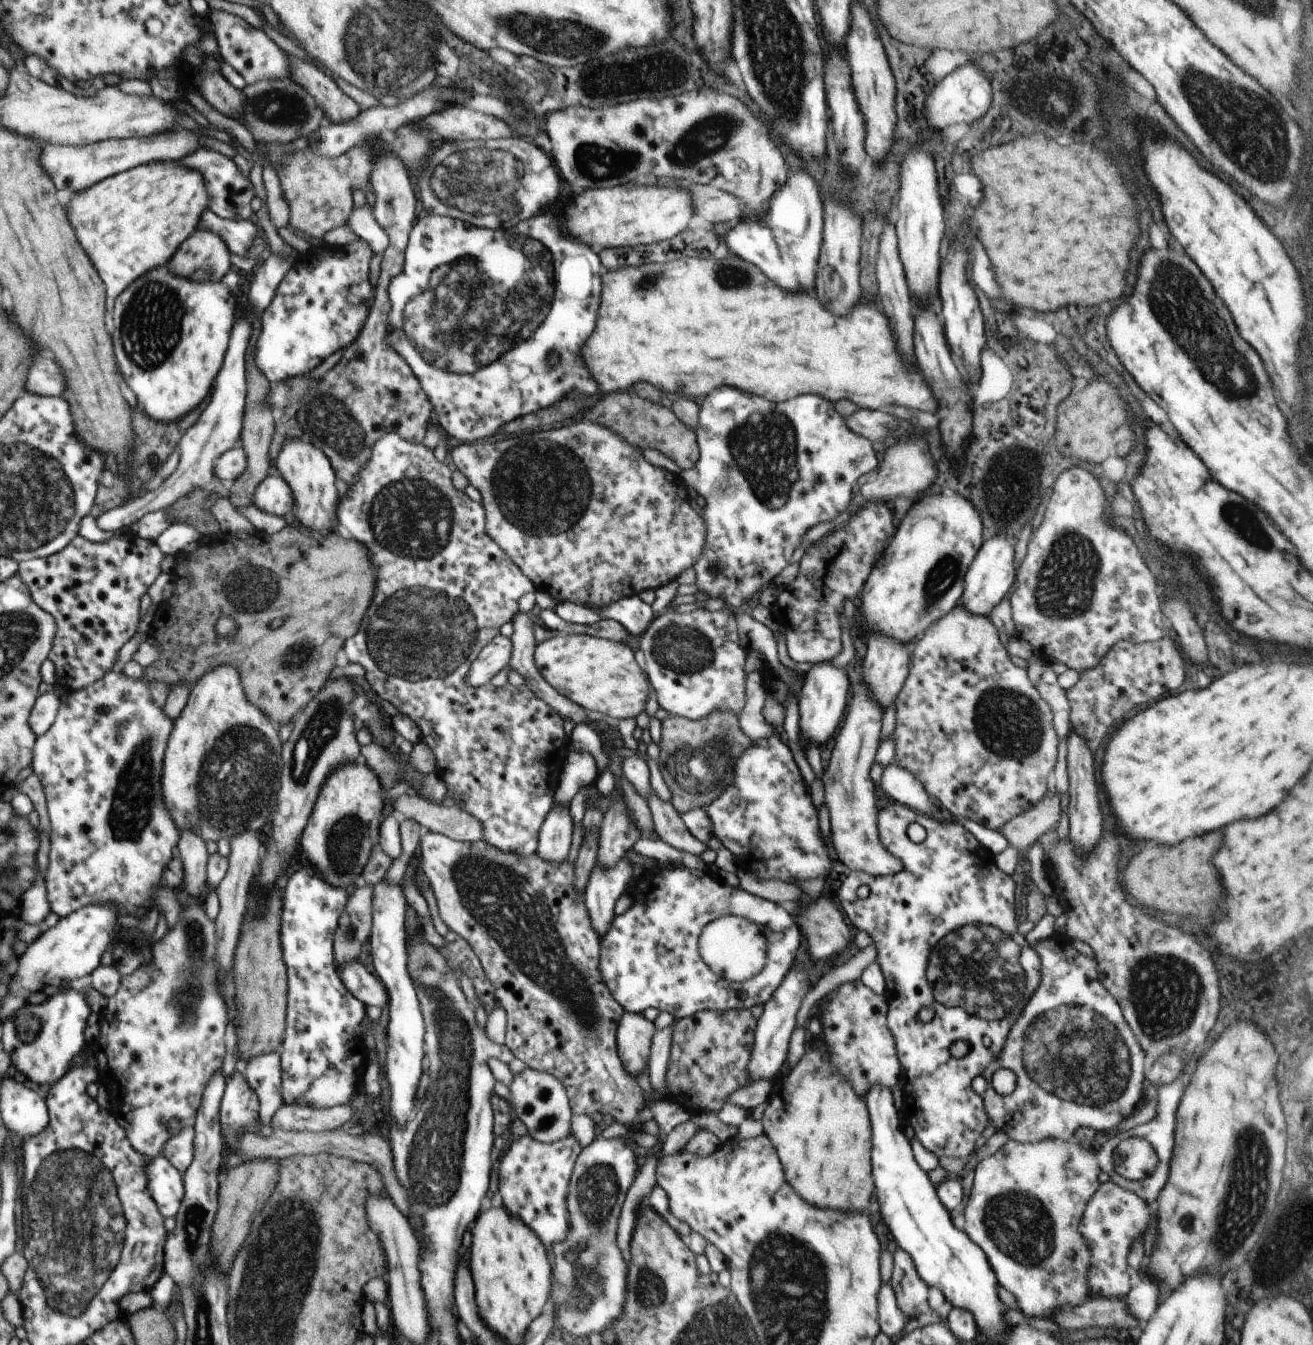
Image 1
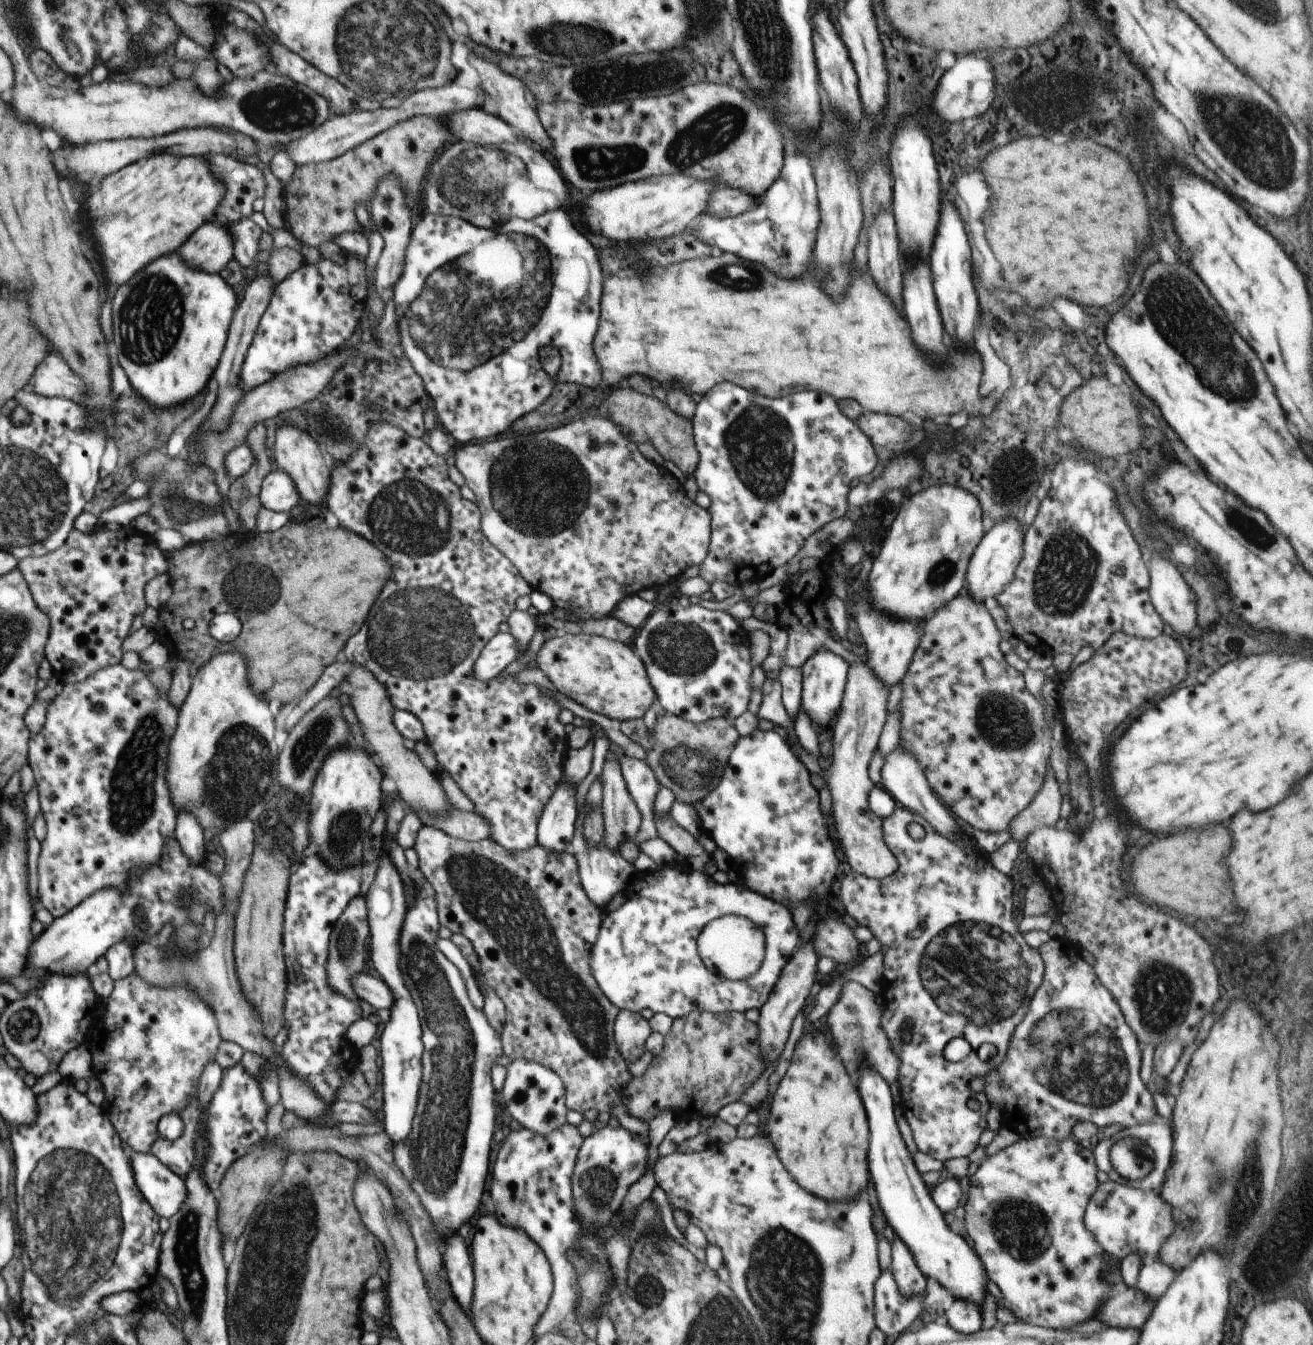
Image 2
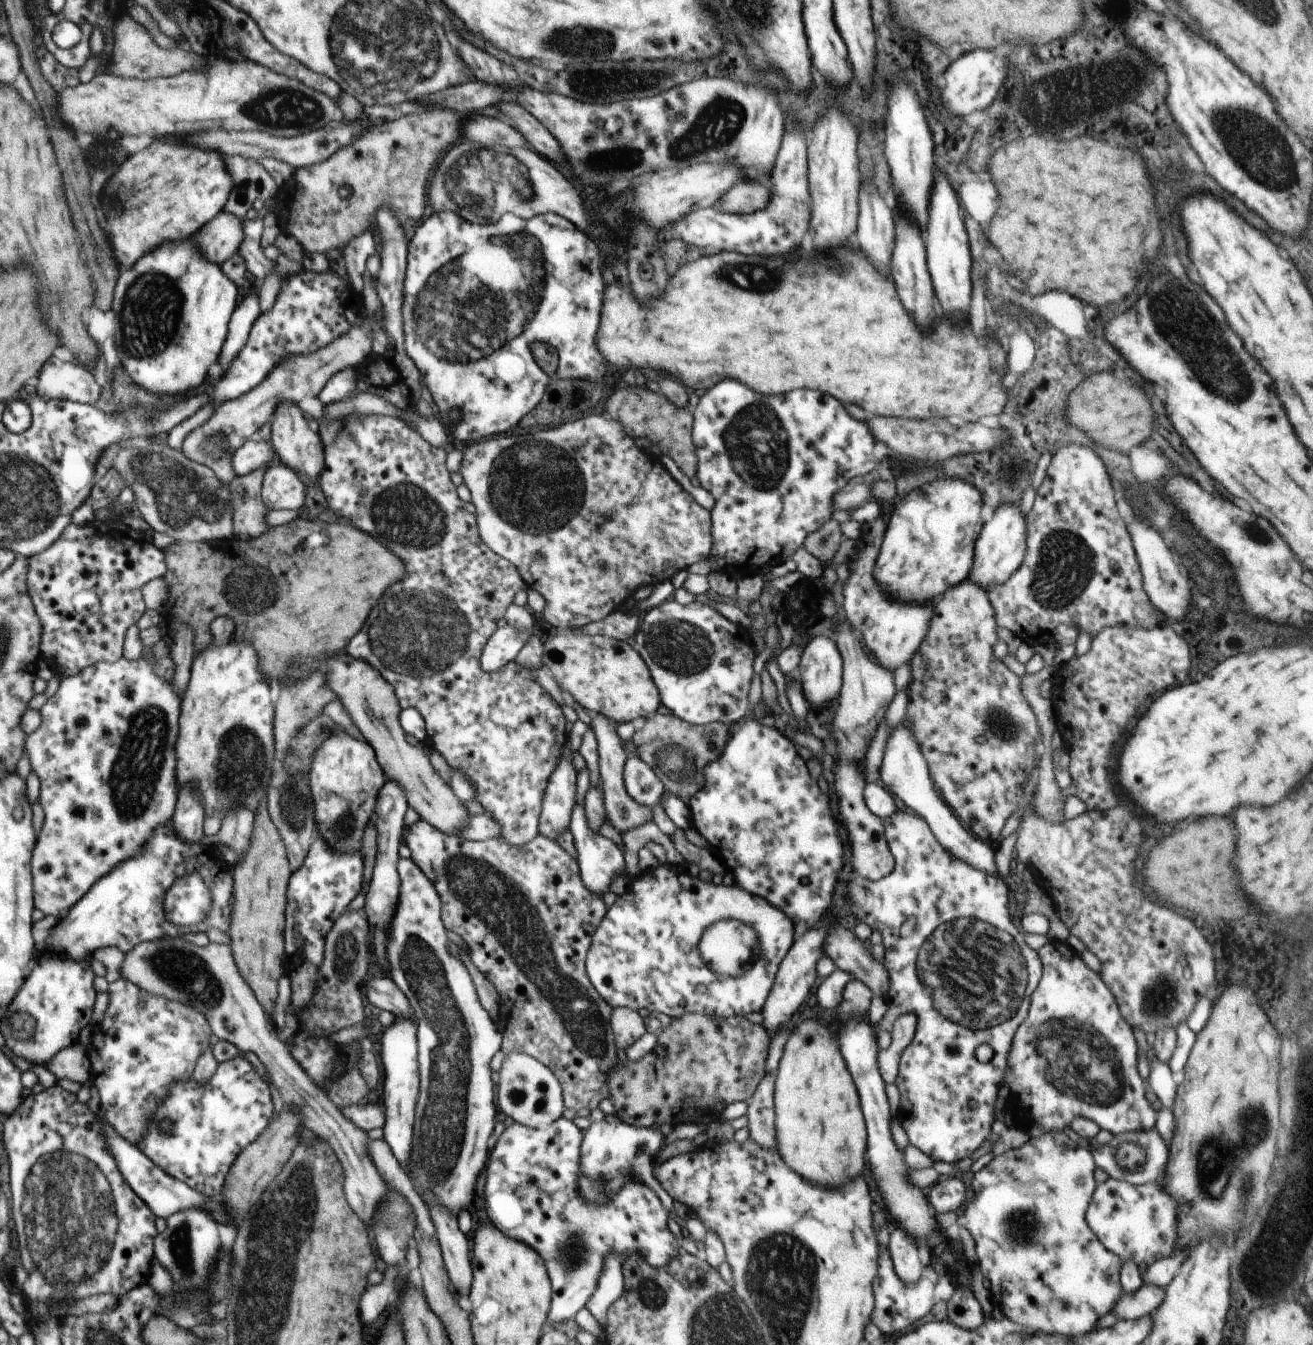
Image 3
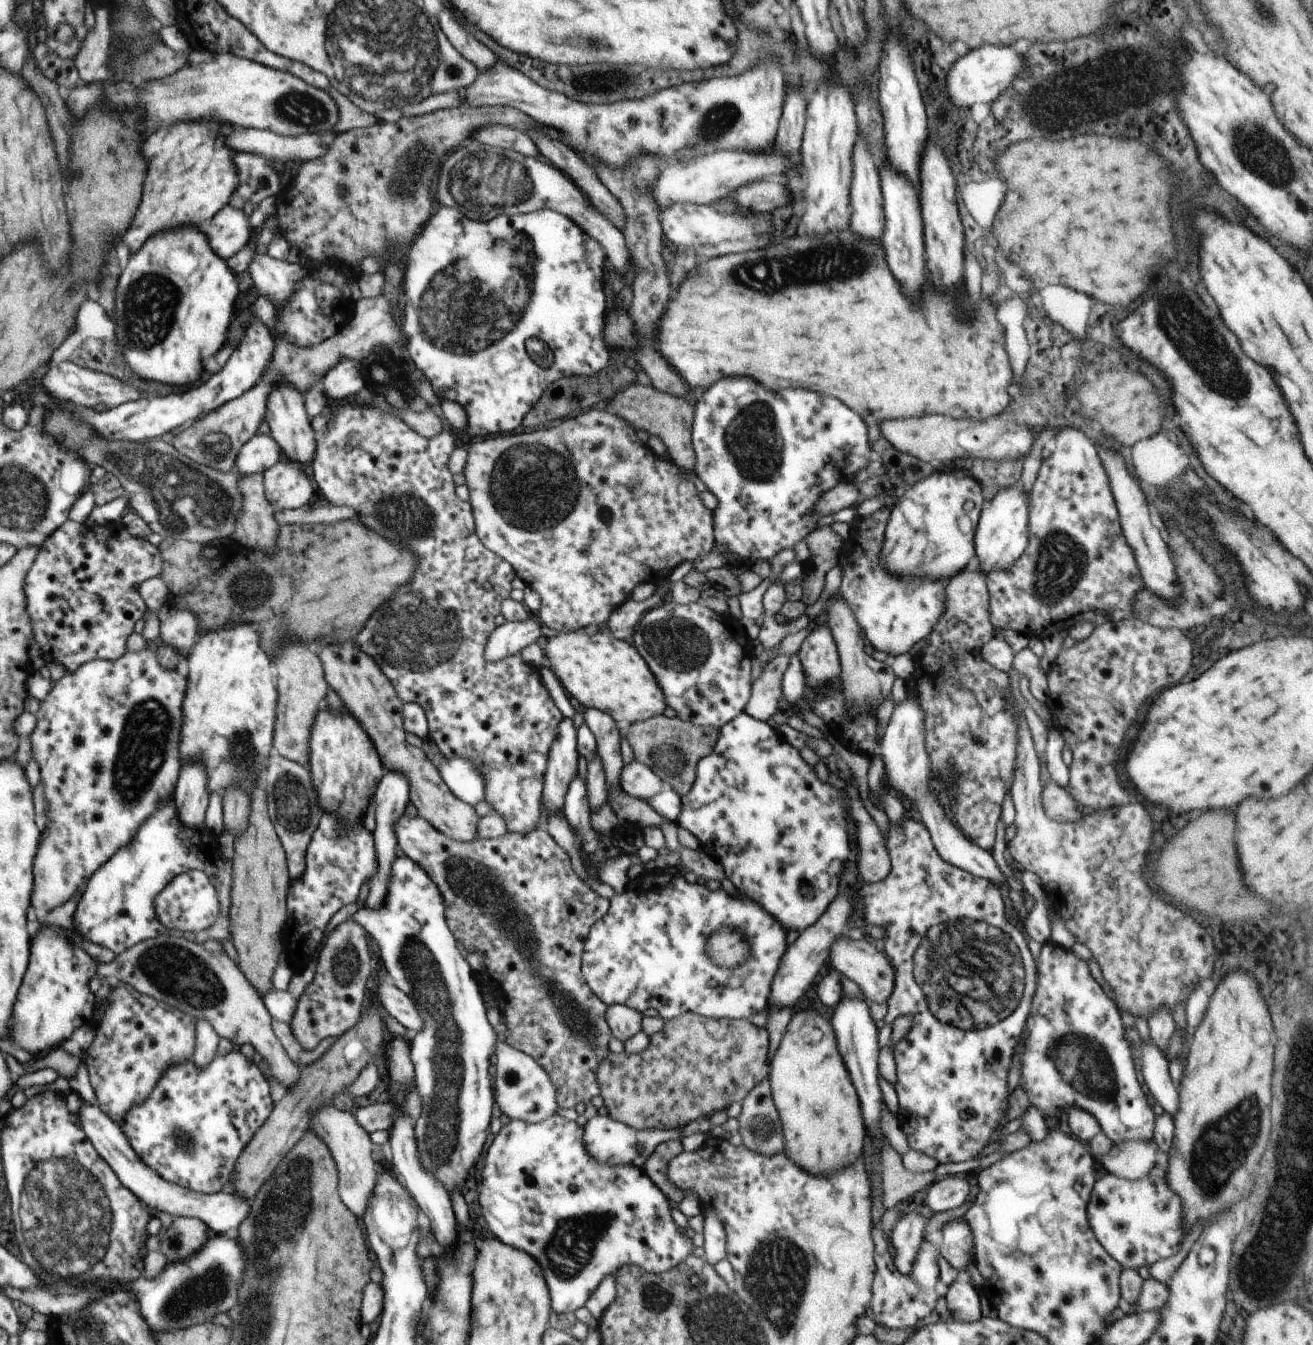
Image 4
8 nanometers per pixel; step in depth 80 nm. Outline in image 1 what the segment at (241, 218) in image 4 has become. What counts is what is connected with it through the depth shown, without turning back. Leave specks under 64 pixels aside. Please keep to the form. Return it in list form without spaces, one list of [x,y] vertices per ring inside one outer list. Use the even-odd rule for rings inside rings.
[[[197,228],[175,250],[167,267],[173,275],[194,282],[220,282],[232,268],[230,255],[226,243],[219,236]]]

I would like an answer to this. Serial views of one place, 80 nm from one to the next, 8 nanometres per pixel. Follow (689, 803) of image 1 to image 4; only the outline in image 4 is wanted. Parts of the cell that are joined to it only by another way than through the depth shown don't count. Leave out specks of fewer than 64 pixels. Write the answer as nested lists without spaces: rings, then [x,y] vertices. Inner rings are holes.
[[[662,714],[645,721],[632,722],[627,730],[627,741],[635,758],[649,766],[667,787],[682,796],[696,780],[697,764],[714,750],[719,730],[716,727],[697,727],[677,716],[670,718]]]

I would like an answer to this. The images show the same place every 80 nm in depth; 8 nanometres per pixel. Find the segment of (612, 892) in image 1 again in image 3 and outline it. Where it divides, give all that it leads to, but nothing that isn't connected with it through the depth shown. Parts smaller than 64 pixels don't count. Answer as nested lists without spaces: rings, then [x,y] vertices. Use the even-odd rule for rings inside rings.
[[[578,803],[575,804],[572,811],[569,831],[572,833],[573,843],[576,849],[575,859],[579,866],[580,878],[590,892],[601,897],[610,890],[610,883],[616,876],[621,876],[627,882],[630,882],[623,852],[620,851],[620,848],[618,848],[612,839],[603,837],[590,830],[585,815],[585,808]]]

